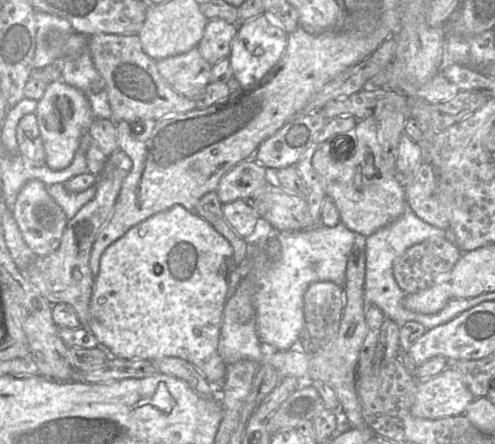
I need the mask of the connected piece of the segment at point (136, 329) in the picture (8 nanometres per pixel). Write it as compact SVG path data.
M175 205L133 226L102 253L99 272L93 282L93 292L89 304L88 328L97 338L99 346L115 358L154 361L164 357L176 357L188 361L201 372L212 388L213 398L216 398L220 402L221 391L225 383L226 364L218 352L218 343L223 310L227 300L229 277L233 269L233 248L229 241L195 211L188 211L181 205Z

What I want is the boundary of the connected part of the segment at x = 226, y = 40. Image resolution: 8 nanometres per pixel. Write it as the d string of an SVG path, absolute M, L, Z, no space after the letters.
M222 18L210 19L197 48L202 57L210 65L214 65L221 59L228 58L237 32L238 23L231 23Z

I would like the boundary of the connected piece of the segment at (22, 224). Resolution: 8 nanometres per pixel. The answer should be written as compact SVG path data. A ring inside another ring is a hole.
M30 180L25 183L17 195L12 213L25 243L36 256L46 256L58 248L68 220L42 182Z

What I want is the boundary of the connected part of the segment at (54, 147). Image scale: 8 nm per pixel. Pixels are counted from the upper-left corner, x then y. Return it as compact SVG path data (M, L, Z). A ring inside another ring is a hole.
M63 80L53 81L48 84L44 95L38 100L35 115L47 166L55 171L65 169L71 164L82 136L95 117L86 96L81 90L66 84Z

